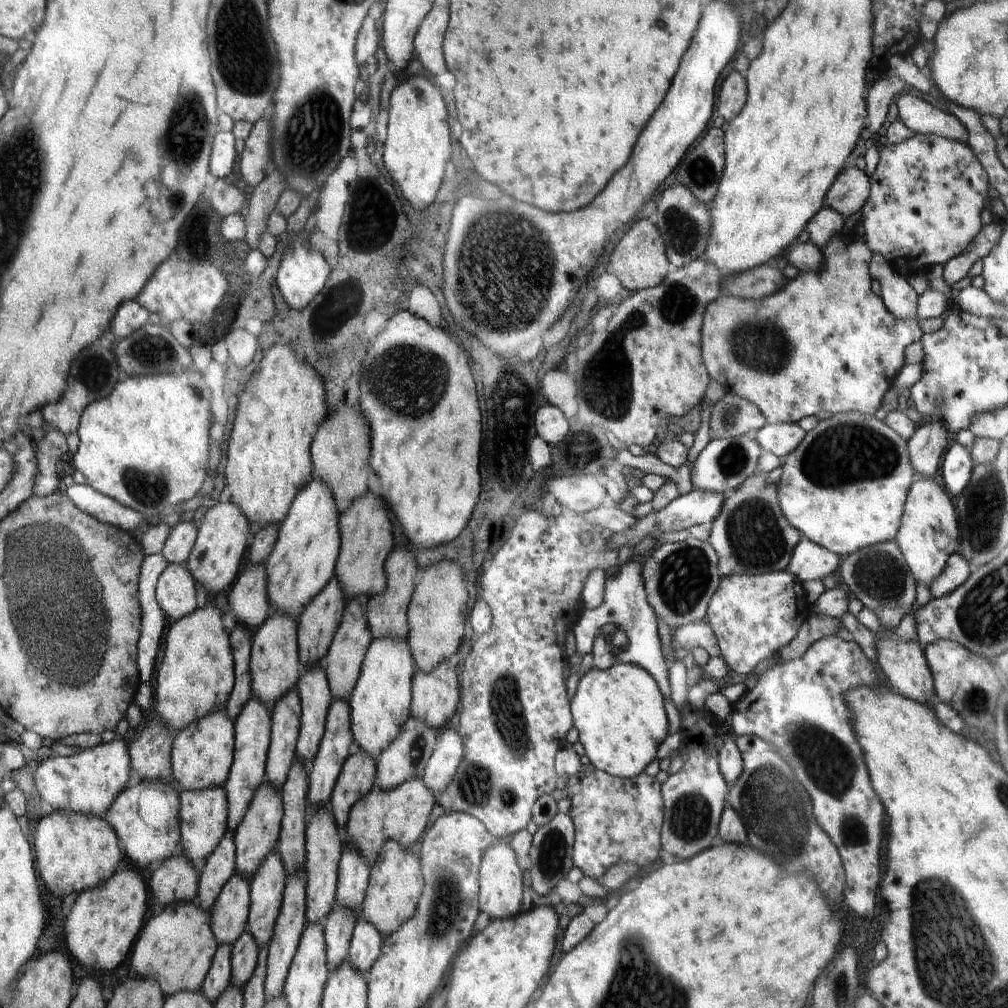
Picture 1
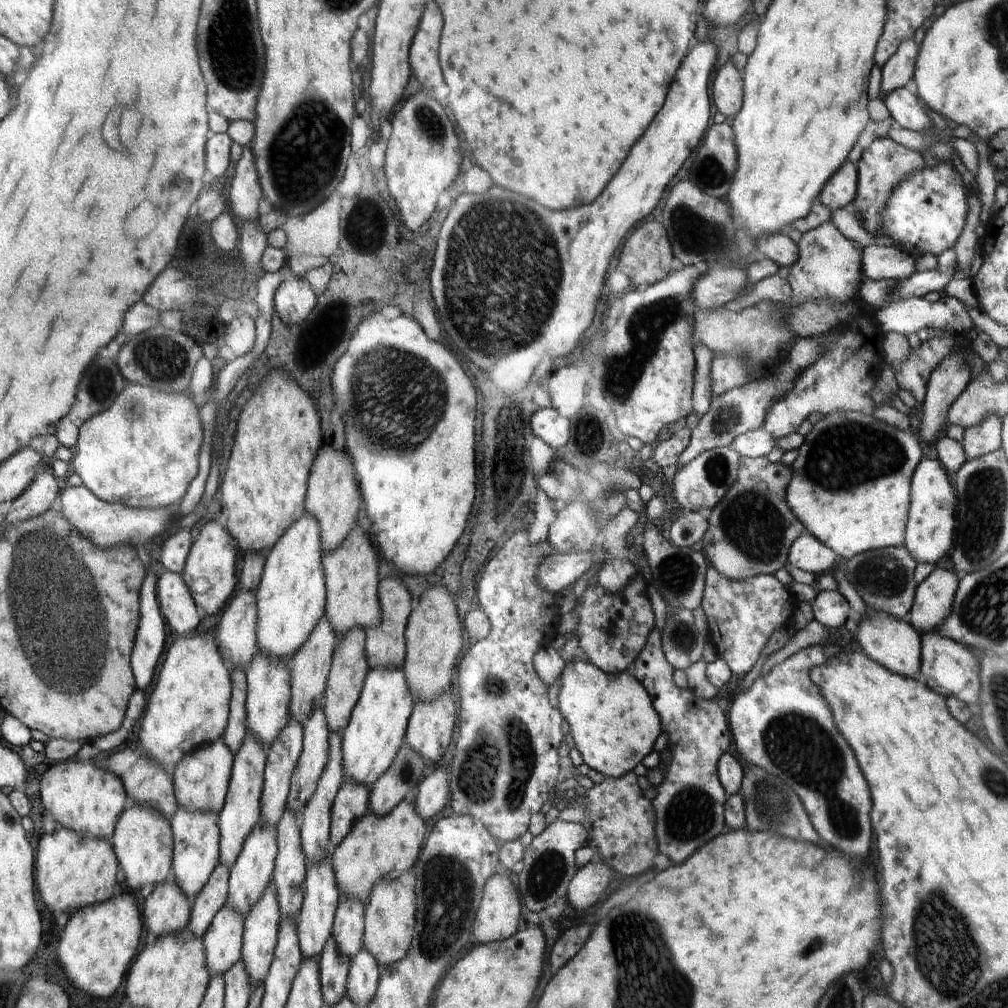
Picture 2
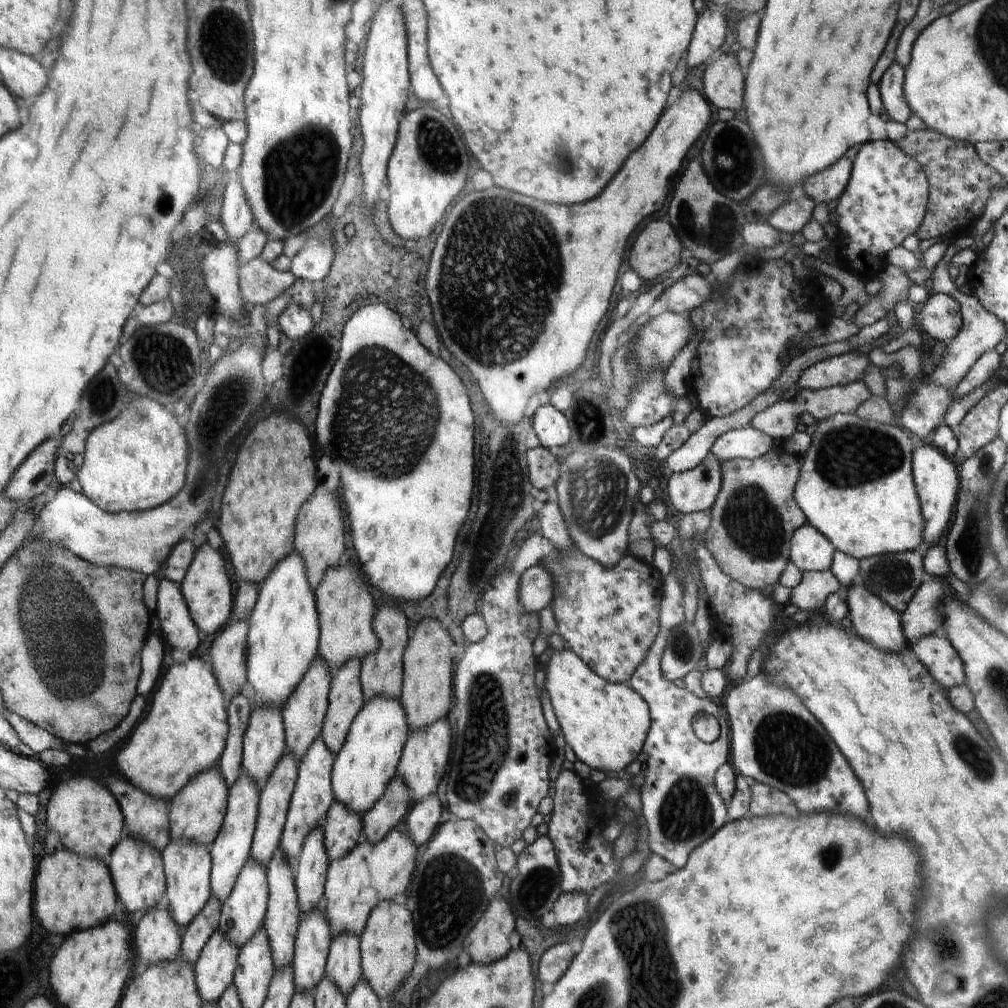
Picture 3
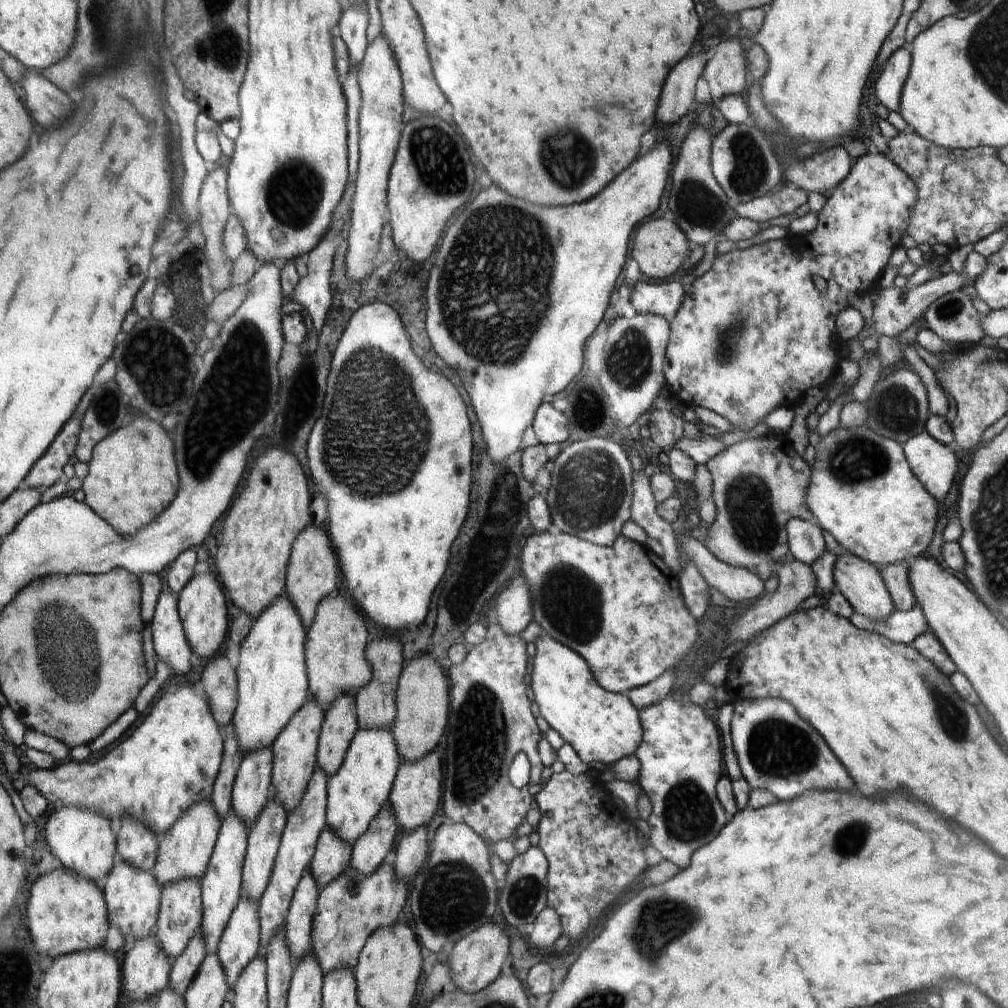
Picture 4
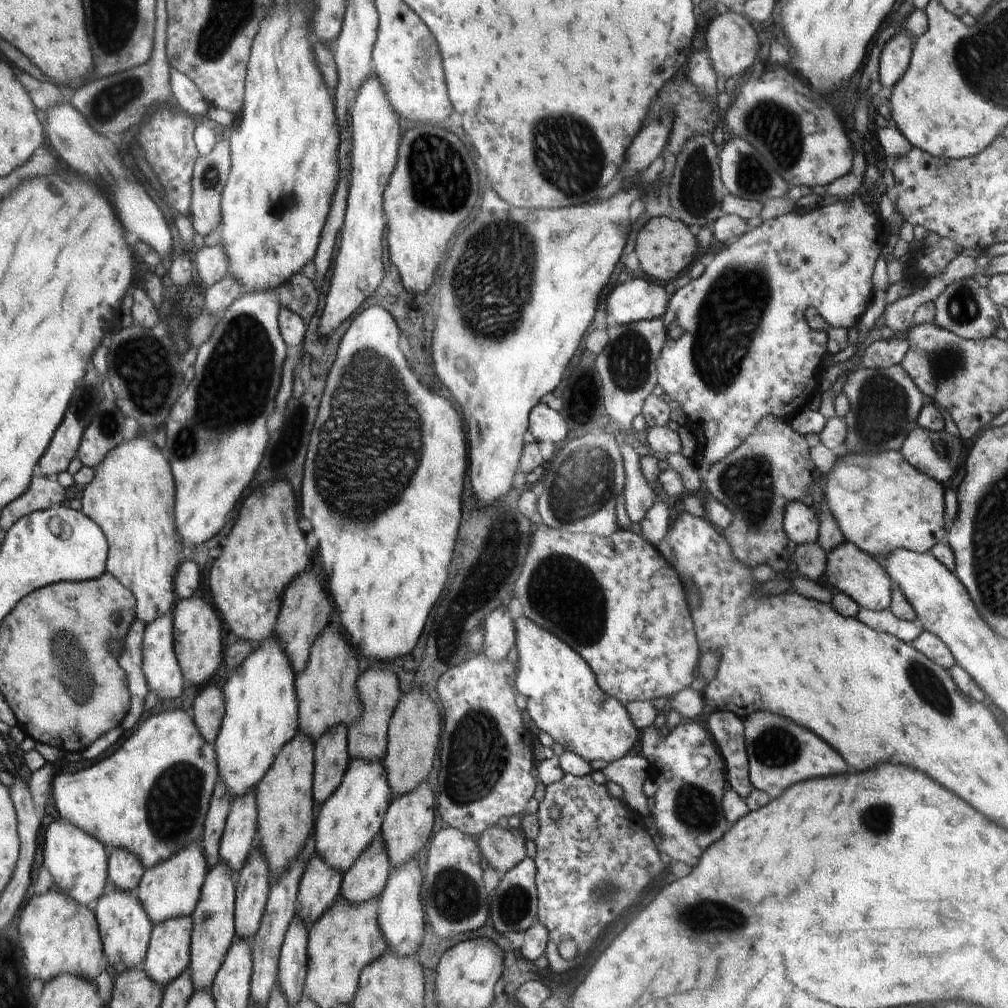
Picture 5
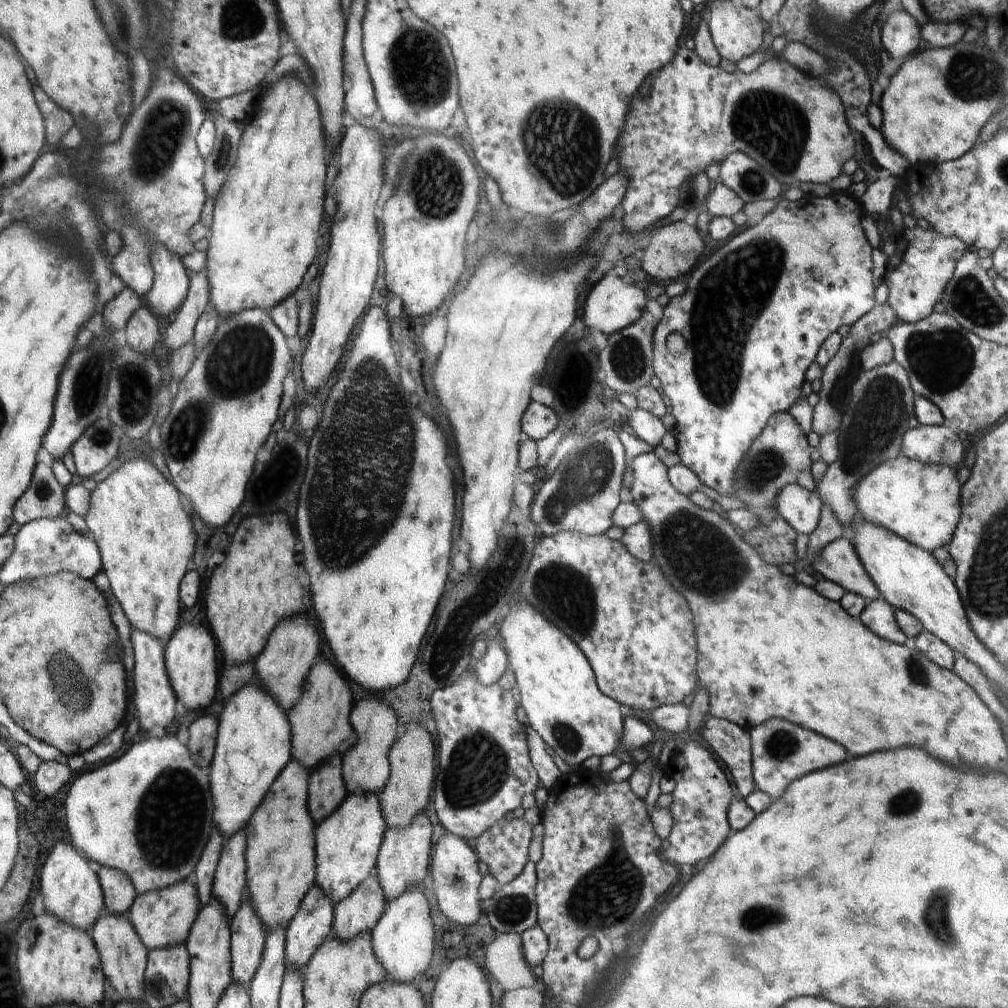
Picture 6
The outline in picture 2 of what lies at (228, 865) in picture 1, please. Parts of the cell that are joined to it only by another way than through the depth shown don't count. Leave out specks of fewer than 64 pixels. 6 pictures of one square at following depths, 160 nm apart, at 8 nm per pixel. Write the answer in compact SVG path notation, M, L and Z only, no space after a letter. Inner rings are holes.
M224 864L216 866L215 873L199 897L191 904L191 921L189 928L196 935L204 937L216 912L224 906L228 898L229 871Z

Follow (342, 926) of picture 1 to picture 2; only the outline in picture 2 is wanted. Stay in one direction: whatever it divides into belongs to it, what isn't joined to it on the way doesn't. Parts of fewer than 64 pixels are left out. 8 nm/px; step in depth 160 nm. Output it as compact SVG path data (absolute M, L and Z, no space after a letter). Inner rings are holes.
M332 938L332 942L327 943L326 949L323 951L323 954L320 954L318 960L323 986L323 995L326 1000L325 1007L327 1004L334 1006L334 1004L338 1004L338 1002L344 998L344 994L347 994L347 975L351 959L348 958L340 948L338 948L338 944L336 944L336 942L334 942L334 938Z

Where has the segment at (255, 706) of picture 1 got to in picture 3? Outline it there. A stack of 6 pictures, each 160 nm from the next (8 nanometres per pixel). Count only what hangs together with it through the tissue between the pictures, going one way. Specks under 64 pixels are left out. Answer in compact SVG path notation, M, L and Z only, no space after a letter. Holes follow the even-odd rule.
M241 774L240 778L230 788L227 801L226 820L223 821L222 832L216 837L208 850L211 856L211 896L216 897L223 905L234 892L239 874L251 856L254 834L259 818L259 790L254 779Z

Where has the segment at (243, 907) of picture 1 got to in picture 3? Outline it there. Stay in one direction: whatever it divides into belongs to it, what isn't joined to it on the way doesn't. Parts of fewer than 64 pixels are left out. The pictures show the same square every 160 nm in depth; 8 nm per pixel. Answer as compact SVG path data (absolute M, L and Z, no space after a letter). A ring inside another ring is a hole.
M216 931L194 964L195 981L204 1003L216 1003L233 983L240 950L221 931Z

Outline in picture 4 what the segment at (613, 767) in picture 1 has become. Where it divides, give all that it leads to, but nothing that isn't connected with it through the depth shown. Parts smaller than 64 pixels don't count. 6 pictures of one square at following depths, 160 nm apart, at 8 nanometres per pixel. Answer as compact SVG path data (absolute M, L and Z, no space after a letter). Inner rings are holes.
M546 633L535 640L536 653L530 659L528 681L542 718L565 743L586 762L612 766L620 757L635 752L643 737L639 710L622 693L606 692L593 677L588 663L571 648Z

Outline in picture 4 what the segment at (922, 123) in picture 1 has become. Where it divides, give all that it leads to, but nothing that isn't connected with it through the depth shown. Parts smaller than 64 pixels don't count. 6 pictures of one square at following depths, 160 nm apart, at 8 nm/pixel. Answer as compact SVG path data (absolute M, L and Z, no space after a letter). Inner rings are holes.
M906 47L896 49L888 58L874 90L878 94L878 102L886 106L889 111L899 112L902 88L904 88L910 69L911 53Z

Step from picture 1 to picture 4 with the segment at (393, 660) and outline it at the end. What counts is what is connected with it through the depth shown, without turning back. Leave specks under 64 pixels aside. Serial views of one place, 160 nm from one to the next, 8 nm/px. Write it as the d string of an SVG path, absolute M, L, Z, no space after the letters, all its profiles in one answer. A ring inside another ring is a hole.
M361 730L354 735L347 750L346 760L339 768L339 772L333 774L327 785L327 827L339 834L340 839L347 840L353 844L364 834L374 817L380 812L385 804L390 800L391 790L394 788L395 778L398 776L399 766L402 764L398 751L396 738L392 730Z

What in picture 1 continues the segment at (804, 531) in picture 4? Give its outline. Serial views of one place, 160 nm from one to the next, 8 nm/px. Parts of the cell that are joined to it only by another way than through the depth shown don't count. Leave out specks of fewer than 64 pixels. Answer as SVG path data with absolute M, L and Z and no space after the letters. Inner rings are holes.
M802 537L792 550L788 571L800 582L830 575L841 565L843 557Z

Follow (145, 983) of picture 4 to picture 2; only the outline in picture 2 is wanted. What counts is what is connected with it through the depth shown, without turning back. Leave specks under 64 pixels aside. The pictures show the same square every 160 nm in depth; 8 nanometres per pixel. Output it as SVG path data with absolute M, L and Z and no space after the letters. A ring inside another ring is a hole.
M172 876L163 885L154 888L150 897L144 900L144 922L148 922L148 930L156 939L182 932L190 925L191 904L183 888Z

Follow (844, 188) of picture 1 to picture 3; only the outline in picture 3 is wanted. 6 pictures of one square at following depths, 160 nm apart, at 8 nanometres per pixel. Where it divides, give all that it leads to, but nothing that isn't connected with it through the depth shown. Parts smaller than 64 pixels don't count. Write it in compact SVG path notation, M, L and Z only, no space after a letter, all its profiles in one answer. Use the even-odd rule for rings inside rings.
M840 158L836 164L832 164L828 170L820 170L820 174L812 174L812 178L806 178L802 182L802 188L808 196L816 202L825 205L840 198L840 194L844 192L848 178L852 172L852 164L848 158Z

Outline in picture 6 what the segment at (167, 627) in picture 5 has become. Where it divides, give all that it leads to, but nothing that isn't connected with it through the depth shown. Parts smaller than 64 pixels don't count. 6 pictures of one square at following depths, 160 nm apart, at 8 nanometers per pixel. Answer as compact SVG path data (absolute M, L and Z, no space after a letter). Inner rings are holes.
M134 629L130 633L132 640L134 668L132 688L133 703L135 704L135 716L138 719L139 728L149 731L154 726L170 726L174 722L174 714L180 712L176 706L176 698L170 684L165 662L165 644L162 644L155 636Z

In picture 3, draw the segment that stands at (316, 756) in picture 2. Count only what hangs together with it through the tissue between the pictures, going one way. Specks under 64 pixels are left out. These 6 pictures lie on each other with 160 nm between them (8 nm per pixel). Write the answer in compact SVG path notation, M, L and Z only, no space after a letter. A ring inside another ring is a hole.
M320 736L312 744L297 766L297 779L291 796L285 825L281 834L280 845L287 863L291 868L292 874L295 870L302 853L303 846L306 844L307 836L311 830L324 824L327 813L335 804L335 795L331 782L334 770L335 755L331 753L325 740Z

